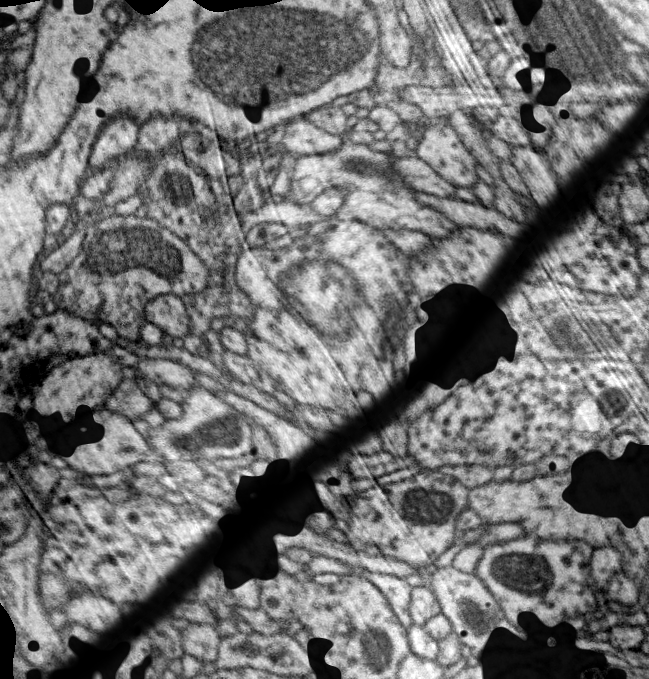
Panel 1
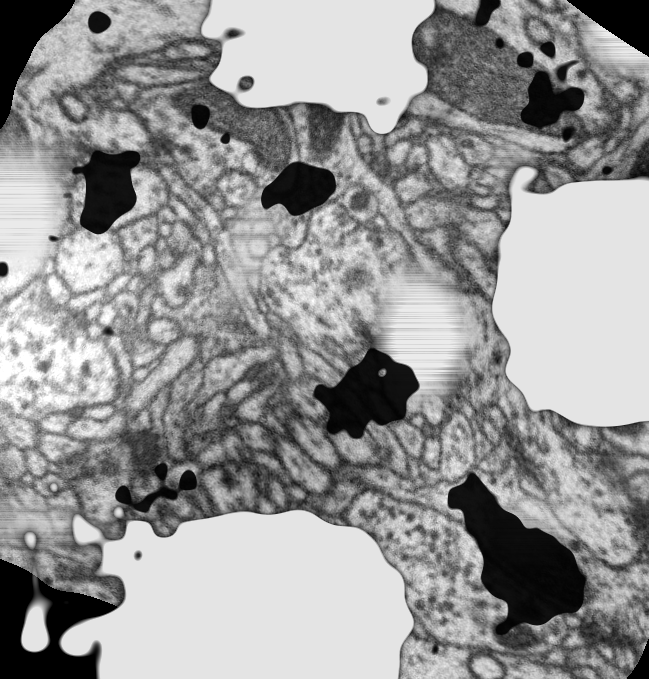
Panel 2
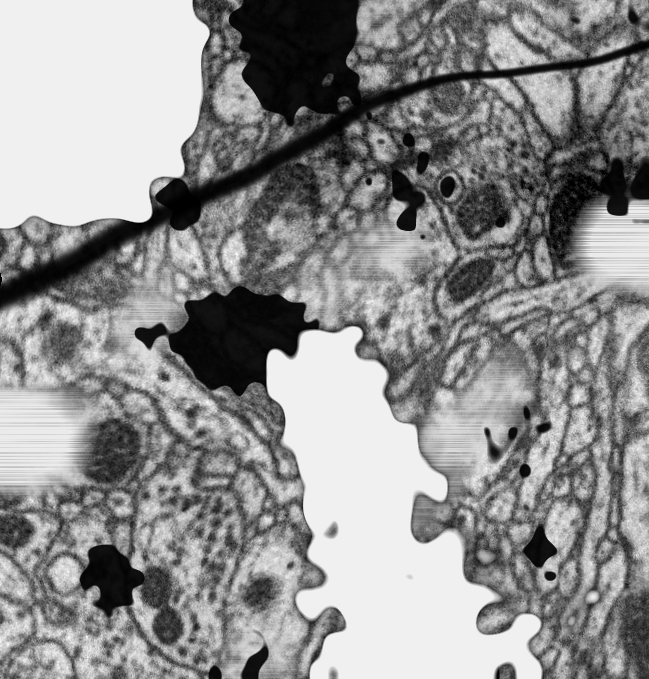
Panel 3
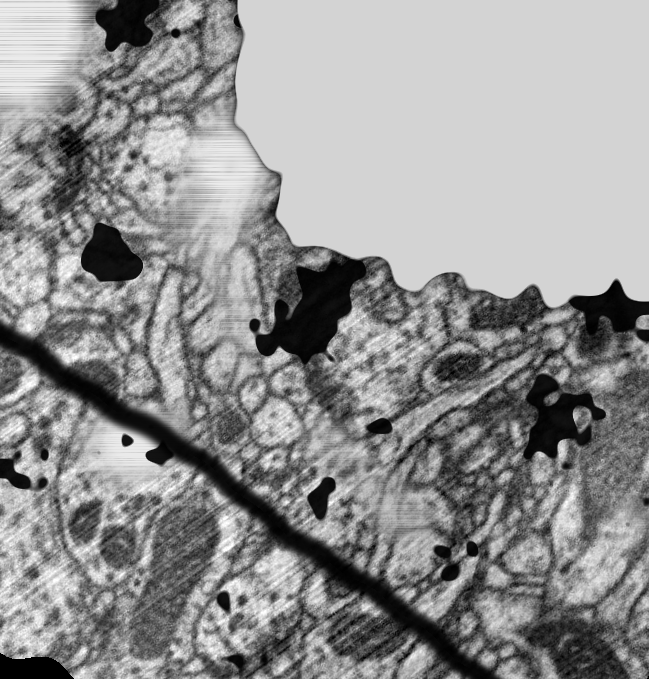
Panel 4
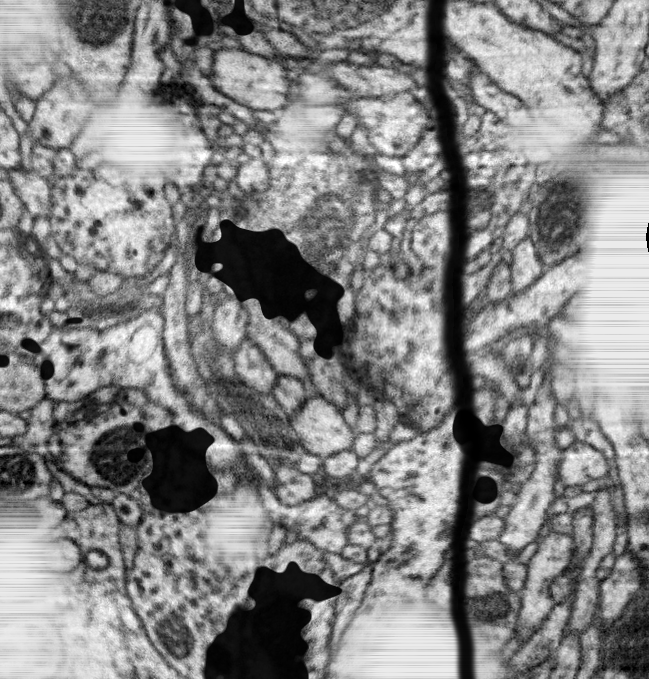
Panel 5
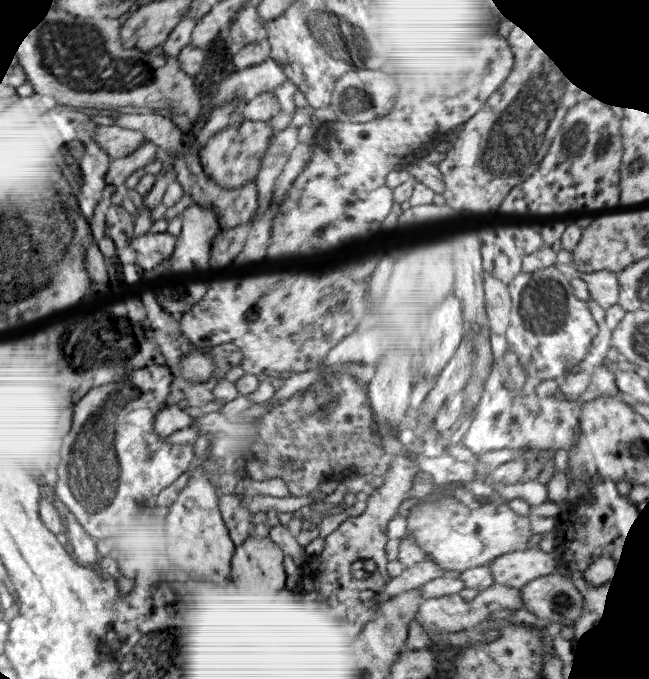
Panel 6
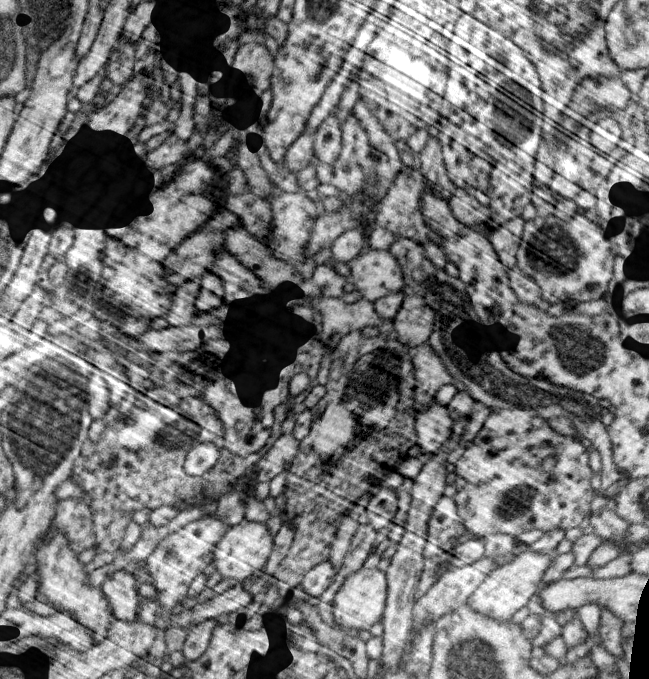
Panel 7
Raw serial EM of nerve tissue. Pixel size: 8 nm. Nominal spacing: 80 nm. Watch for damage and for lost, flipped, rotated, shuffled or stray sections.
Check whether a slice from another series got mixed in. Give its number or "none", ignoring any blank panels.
none

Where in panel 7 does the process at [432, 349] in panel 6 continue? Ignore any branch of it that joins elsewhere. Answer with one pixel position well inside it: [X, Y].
[431, 374]

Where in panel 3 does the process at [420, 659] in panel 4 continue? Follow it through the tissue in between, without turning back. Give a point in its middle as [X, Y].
[561, 526]

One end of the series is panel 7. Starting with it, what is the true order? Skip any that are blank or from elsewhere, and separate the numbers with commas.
7, 3, 5, 4, 6, 2, 1

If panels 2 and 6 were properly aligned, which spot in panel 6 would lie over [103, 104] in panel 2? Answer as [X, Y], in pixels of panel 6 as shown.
[117, 564]

